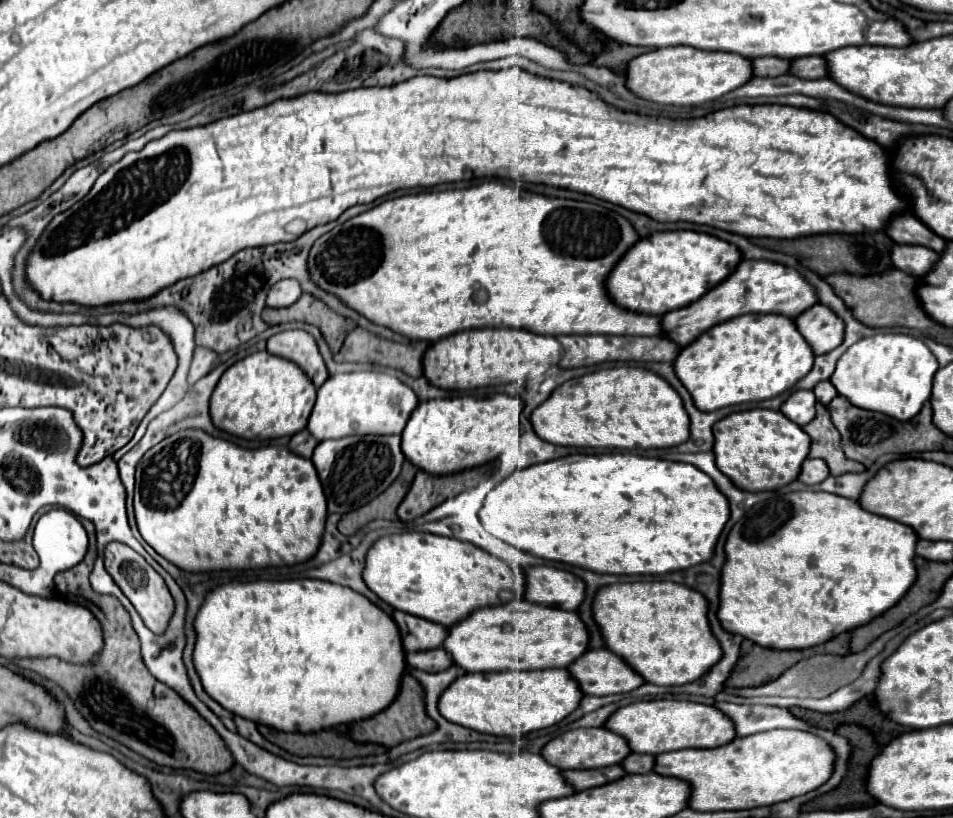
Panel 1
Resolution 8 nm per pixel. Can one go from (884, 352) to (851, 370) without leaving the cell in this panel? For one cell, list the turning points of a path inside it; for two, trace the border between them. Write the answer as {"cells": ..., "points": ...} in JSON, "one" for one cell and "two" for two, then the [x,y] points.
{"cells":"one","points":[[867,355]]}

